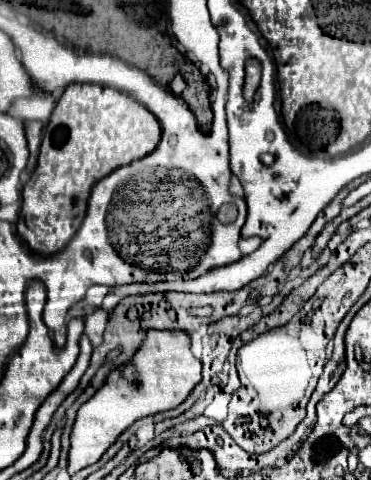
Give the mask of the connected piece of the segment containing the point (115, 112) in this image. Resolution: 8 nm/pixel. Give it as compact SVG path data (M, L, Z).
M69 84L43 134L39 164L23 188L17 234L37 254L59 252L83 220L93 184L115 168L151 154L159 140L159 120L131 94L99 84Z

